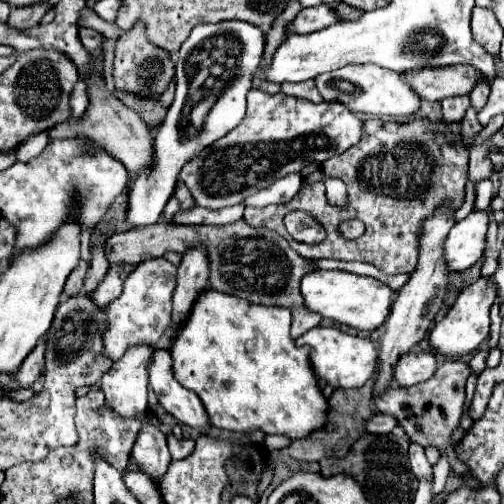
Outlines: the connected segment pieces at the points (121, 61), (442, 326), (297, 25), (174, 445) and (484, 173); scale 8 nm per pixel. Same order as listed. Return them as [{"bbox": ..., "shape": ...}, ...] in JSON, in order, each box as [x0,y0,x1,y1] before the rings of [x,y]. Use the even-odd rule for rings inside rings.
[{"bbox":[114,23,174,99],"shape":[[[136,23],[130,31],[124,31],[116,41],[116,55],[114,55],[114,85],[118,91],[136,93],[142,99],[160,99],[166,87],[174,77],[174,61],[170,53],[152,45],[146,39],[144,23]]]},{"bbox":[430,277,498,357],"shape":[[[480,277],[476,283],[462,289],[448,315],[442,321],[438,321],[430,333],[430,343],[432,347],[436,347],[436,355],[460,357],[480,347],[480,343],[490,335],[490,309],[494,305],[496,293],[498,285],[492,283],[488,277]]]},{"bbox":[286,5,340,33],"shape":[[[320,5],[320,7],[310,7],[310,9],[302,9],[300,15],[286,27],[288,33],[314,33],[320,29],[326,29],[334,23],[340,21],[340,15],[336,15],[334,7],[330,5]]]},{"bbox":[168,435,194,459],"shape":[[[168,435],[168,447],[172,453],[172,459],[186,459],[186,455],[190,455],[194,451],[194,441],[178,441],[174,435]]]},{"bbox":[468,139,492,185],"shape":[[[492,139],[490,141],[482,141],[478,143],[476,147],[472,147],[470,151],[470,171],[468,171],[468,181],[472,181],[474,185],[480,181],[480,179],[488,179],[492,175],[492,163],[490,159],[486,157],[490,153],[490,145],[492,145]]]}]

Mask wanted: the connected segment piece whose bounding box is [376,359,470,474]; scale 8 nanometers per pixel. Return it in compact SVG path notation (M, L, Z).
M450 359L438 367L436 375L430 381L412 387L392 387L384 393L384 397L380 395L376 399L376 409L380 413L394 415L400 427L404 427L404 431L408 433L410 441L420 443L422 447L436 447L444 451L451 470L457 474L468 472L468 467L454 453L454 443L452 443L452 431L460 425L460 417L462 417L468 377L470 377L468 363L462 359Z

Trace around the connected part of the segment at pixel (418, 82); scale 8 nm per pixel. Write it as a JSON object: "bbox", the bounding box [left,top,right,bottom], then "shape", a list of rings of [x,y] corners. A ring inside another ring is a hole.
{"bbox":[404,65,490,101],"shape":[[[472,65],[418,69],[404,75],[404,81],[408,81],[424,101],[442,101],[446,97],[470,95],[472,87],[476,87],[480,79],[490,83],[488,77]]]}

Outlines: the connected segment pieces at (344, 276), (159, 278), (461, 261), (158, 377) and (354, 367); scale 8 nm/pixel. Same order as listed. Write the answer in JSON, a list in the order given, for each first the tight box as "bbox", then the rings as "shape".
[{"bbox":[302,269,394,333],"shape":[[[324,269],[312,271],[302,279],[302,295],[310,311],[316,311],[322,317],[334,319],[336,323],[344,323],[366,333],[378,329],[386,321],[394,301],[394,289],[390,289],[374,277],[360,277],[346,271]]]},{"bbox":[104,257,176,361],"shape":[[[164,257],[148,259],[136,265],[136,269],[124,281],[122,295],[106,307],[108,329],[104,333],[104,349],[112,361],[118,361],[128,347],[136,343],[154,345],[170,325],[172,293],[176,287],[176,267]]]},{"bbox":[444,211,488,271],"shape":[[[472,211],[464,221],[456,223],[444,241],[444,261],[448,271],[464,271],[472,267],[484,253],[488,231],[488,213]]]},{"bbox":[150,349,210,435],"shape":[[[156,349],[150,361],[150,385],[162,403],[162,407],[174,415],[180,423],[198,429],[200,433],[208,435],[210,433],[210,419],[208,413],[200,401],[200,397],[182,387],[176,377],[172,375],[172,357],[166,349]]]},{"bbox":[296,327,376,387],"shape":[[[314,327],[296,339],[298,345],[312,349],[312,367],[320,379],[326,379],[332,387],[362,387],[376,371],[376,345],[366,337],[348,335],[336,327]]]}]

